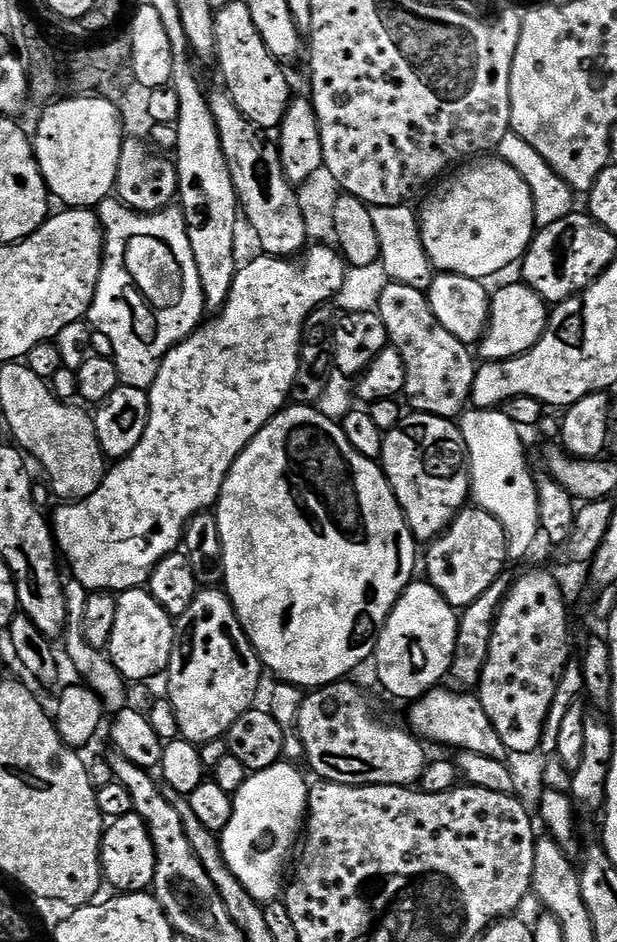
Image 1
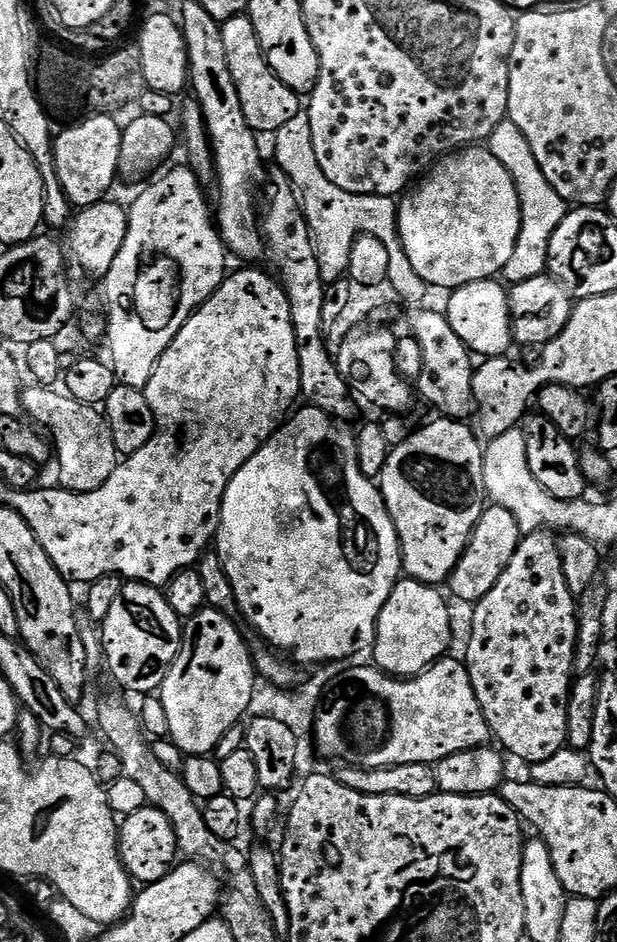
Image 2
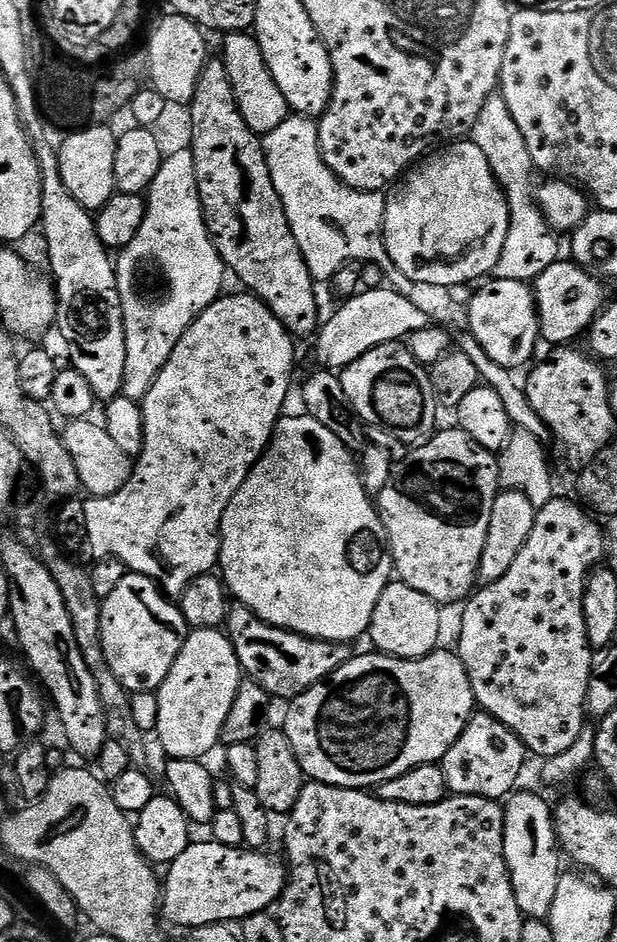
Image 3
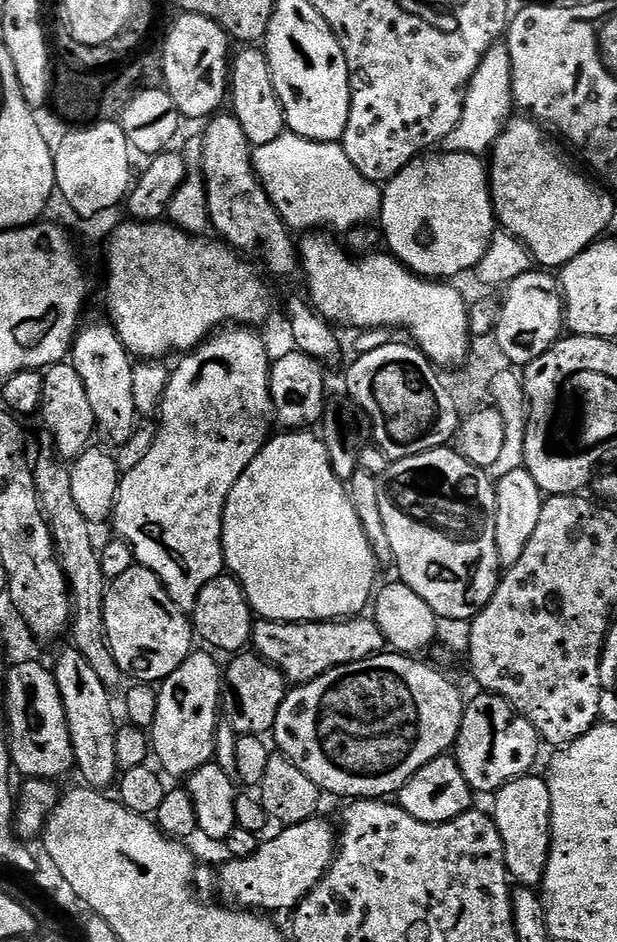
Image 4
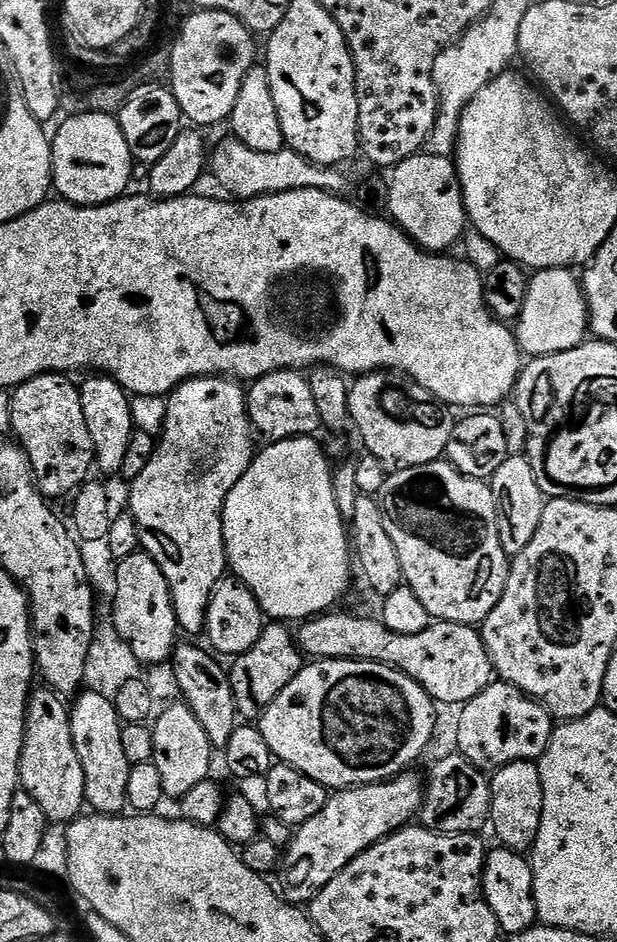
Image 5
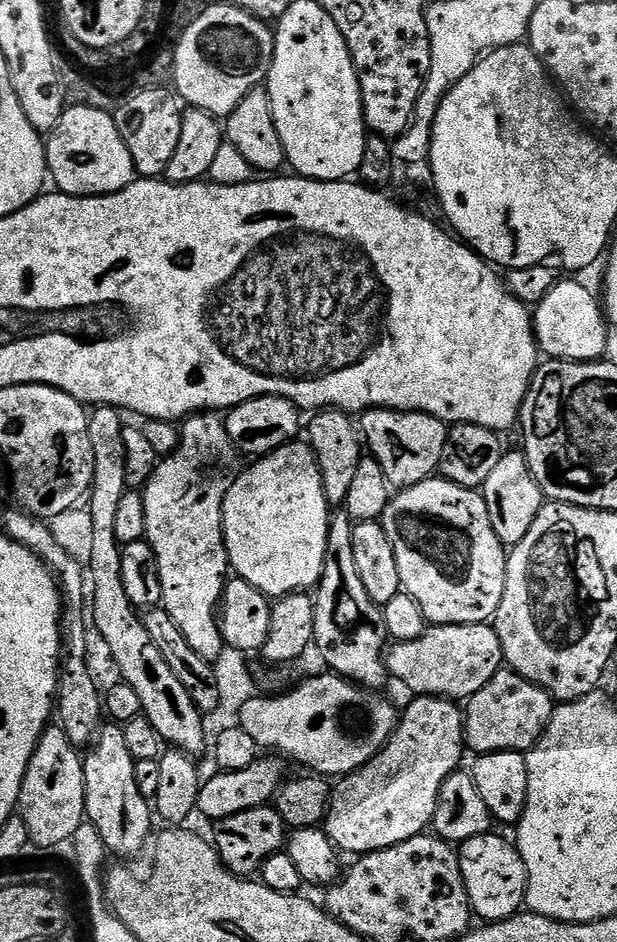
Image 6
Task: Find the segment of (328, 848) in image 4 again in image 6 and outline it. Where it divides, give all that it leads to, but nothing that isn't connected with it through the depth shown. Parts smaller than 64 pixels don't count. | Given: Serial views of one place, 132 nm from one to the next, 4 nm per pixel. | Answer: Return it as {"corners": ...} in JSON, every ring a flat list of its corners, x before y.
{"corners":[[416,696,413,699,413,704,408,709,403,709,402,715,399,717,395,732,388,739,388,745,380,751,375,760,371,760,365,768,359,768,357,772,352,772,350,775,343,777,341,788,335,789,332,797,332,806,328,810,328,818,326,821,326,831,333,844,341,853,356,852,355,854,367,854,369,852,377,852,378,850,386,850,390,846,398,846,402,842,406,842,415,836,425,835,433,827,436,819,436,807,440,802,440,791,445,782,447,782,453,772,461,767,460,759,466,753,466,741,464,738,464,712,459,703,453,702,447,698,439,696]]}

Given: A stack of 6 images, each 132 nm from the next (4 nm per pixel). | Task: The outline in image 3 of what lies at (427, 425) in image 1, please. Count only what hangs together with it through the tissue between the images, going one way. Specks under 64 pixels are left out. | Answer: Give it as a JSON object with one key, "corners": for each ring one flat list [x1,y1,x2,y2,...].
{"corners":[[451,426,443,432,413,447,405,460,397,459,391,465,388,481,379,489,378,511,384,524,386,547,392,558,392,567,399,583,414,586,418,594,426,594,435,604,445,606,467,601,477,587,482,550,490,530,490,514,496,497,502,491,500,462,497,453,486,450,463,432]]}

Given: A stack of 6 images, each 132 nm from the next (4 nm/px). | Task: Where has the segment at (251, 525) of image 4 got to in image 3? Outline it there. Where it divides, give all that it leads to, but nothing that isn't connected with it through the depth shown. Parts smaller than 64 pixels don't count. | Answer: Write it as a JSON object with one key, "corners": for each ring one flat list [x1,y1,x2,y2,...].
{"corners":[[281,415,264,455,250,470,250,474,246,478,246,482,242,482,238,494,234,494,234,498,230,498,230,506,226,506,226,514,220,523,218,572,229,593,239,603,245,604,259,620,264,620,275,628,284,628,287,632,313,636,316,640,353,642,352,640,358,639,360,635,363,637,367,633,374,614,374,606,378,606,378,598,382,598,382,590,394,576,392,558,386,547,384,524,380,520,380,513,373,497,372,500,368,497,367,490,369,491,369,489,362,479,361,469,359,472,355,462,352,461,355,460,353,452,340,441,338,434,334,434,334,430,326,430,326,426,322,426,322,422,318,422,313,416,288,415]]}

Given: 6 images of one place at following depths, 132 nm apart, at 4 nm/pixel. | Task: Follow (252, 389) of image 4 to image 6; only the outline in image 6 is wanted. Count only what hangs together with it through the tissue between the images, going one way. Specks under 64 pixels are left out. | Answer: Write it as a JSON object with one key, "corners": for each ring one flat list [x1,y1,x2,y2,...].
{"corners":[[223,415,190,416,180,428,180,445,157,463,154,474,142,489,146,502,146,539,158,558,158,574,162,578,160,604,190,642,191,649,211,662,215,662,226,647,220,633,218,605,230,576,228,551,224,545,224,499,228,485,234,479,232,456,234,445,228,436]]}

